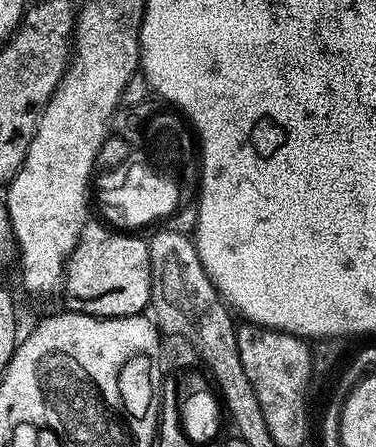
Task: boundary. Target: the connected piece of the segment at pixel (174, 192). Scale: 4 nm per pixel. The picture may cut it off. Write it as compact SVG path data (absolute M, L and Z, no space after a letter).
M127 160L111 170L103 171L99 182L97 179L96 190L98 186L98 208L102 215L101 219L113 229L117 230L137 230L136 228L150 224L156 220L163 221L171 216L174 211L179 209L181 187L173 180L159 173L153 165L142 162L134 162L135 160Z

